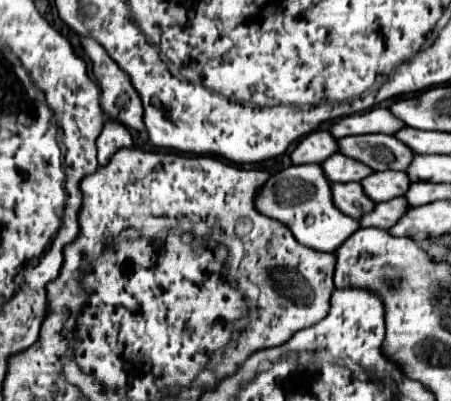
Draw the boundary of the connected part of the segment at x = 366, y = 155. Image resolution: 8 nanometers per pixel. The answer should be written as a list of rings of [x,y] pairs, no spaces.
[[[363,134],[339,140],[339,152],[367,164],[373,170],[405,170],[413,162],[415,152],[401,144],[395,136]]]

